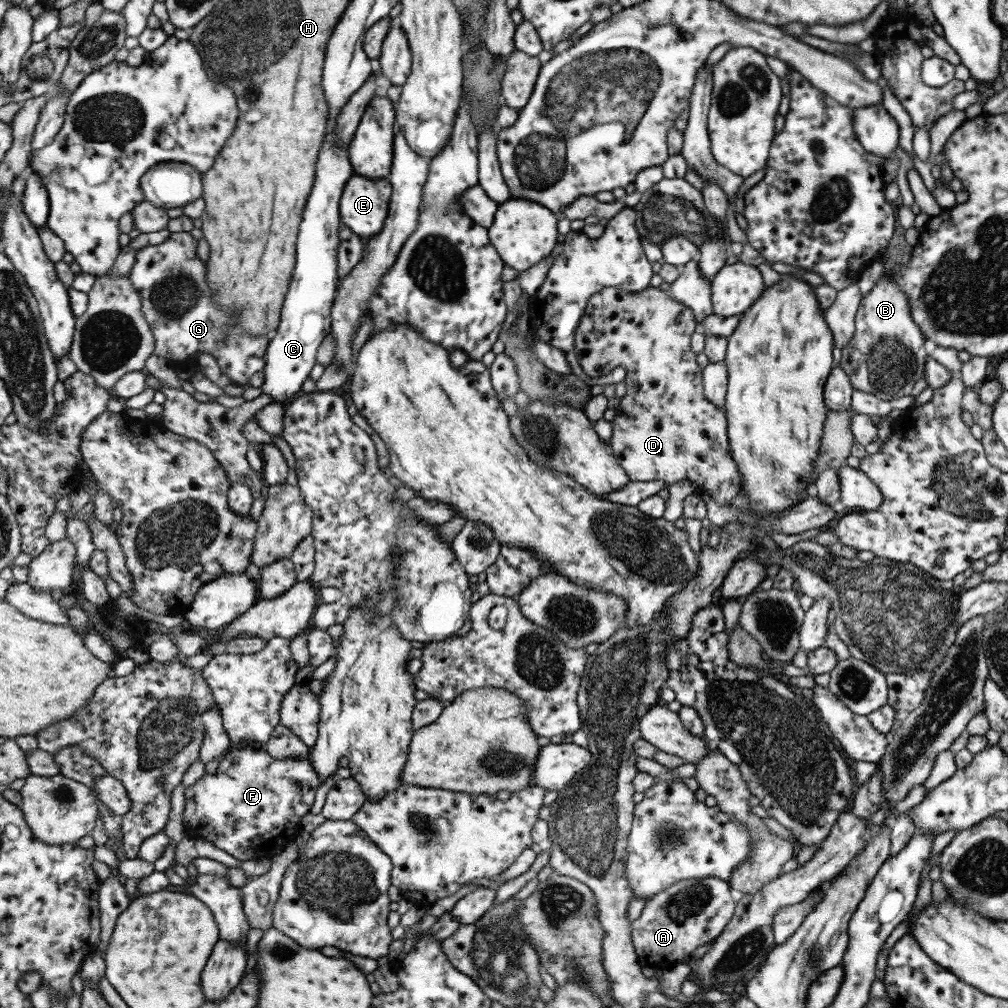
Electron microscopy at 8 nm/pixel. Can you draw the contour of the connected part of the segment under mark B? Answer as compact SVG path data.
M886 272L871 292L861 298L854 316L854 331L847 347L841 349L839 367L848 376L852 390L872 394L879 400L893 400L910 394L910 390L924 373L928 356L923 349L924 334L912 321L910 308Z

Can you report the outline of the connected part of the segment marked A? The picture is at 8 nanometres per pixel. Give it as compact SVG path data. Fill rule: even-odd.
M696 878L674 882L647 899L640 915L630 922L630 939L639 962L666 968L712 941L725 928L736 905L729 889L728 882L720 878Z

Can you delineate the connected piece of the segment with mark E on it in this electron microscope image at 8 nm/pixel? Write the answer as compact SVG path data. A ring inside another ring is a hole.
M355 173L340 200L344 224L361 237L369 240L375 237L387 220L391 190L387 179L371 179Z

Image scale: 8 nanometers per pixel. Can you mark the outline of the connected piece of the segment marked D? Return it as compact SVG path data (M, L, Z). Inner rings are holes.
M647 286L647 288L637 291L637 293L625 293L625 291L621 291L621 289L615 287L606 287L604 290L593 294L586 302L583 314L573 333L573 354L575 354L575 358L583 372L587 374L587 376L593 376L593 378L609 374L611 369L614 369L615 367L623 367L625 369L626 373L625 378L623 379L623 382L625 383L625 393L620 400L620 405L617 407L621 414L615 415L613 419L610 420L613 431L608 438L607 443L608 446L611 447L612 455L617 459L619 466L625 471L629 481L649 482L651 480L660 480L661 482L665 482L665 485L668 486L669 484L674 484L674 482L683 479L689 480L689 482L693 482L696 492L707 491L709 497L717 502L717 504L725 506L731 498L735 497L740 492L740 474L738 473L736 462L733 462L733 457L729 452L724 412L712 402L709 402L703 394L701 382L702 370L697 365L697 362L695 362L696 356L691 352L689 346L689 336L691 336L691 333L696 330L696 328L696 322L693 320L693 313L680 302L675 302L659 288Z

